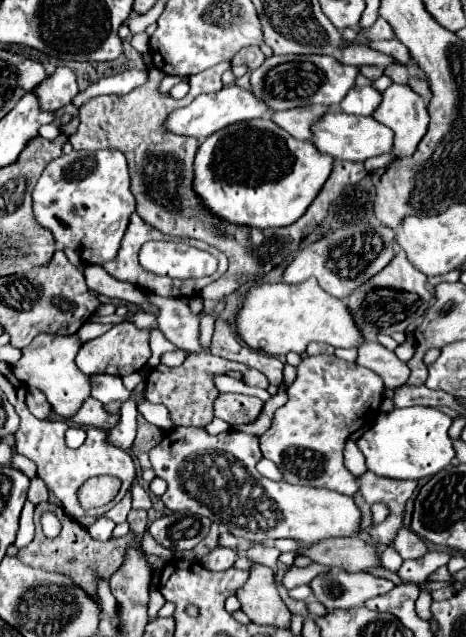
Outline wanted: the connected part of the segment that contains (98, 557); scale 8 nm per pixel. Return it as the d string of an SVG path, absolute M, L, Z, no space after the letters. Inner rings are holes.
M42 502L36 506L36 514L34 514L34 522L36 522L36 536L34 540L20 548L18 552L18 560L24 562L26 566L32 566L32 568L42 568L42 570L56 570L56 572L64 572L68 576L72 576L86 592L90 594L96 594L96 582L94 582L94 572L102 574L104 578L110 578L110 574L114 574L114 570L118 570L126 558L126 550L130 548L130 544L134 542L136 534L128 534L128 536L122 536L122 538L112 538L108 542L96 542L90 538L90 534L78 524L74 522L72 518L68 518L64 514L62 508L50 504L50 502ZM44 512L54 512L58 516L58 520L62 522L62 532L56 536L56 538L46 538L44 532L42 532L42 526L40 526L40 516ZM70 558L76 558L76 562L70 562Z

